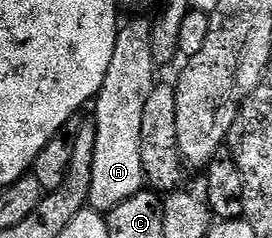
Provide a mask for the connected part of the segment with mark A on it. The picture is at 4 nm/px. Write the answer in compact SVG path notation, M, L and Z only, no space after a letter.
M145 16L128 20L131 21L118 29L111 65L93 102L96 149L88 205L102 214L107 214L145 186L141 150L143 111L157 84L157 67L151 49L152 21Z

